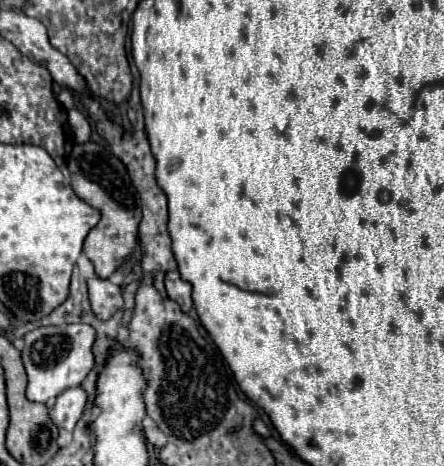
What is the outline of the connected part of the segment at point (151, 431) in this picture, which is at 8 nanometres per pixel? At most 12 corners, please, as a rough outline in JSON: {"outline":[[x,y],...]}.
{"outline":[[144,417],[144,435],[146,439],[162,447],[166,435],[156,427],[156,423]]}

